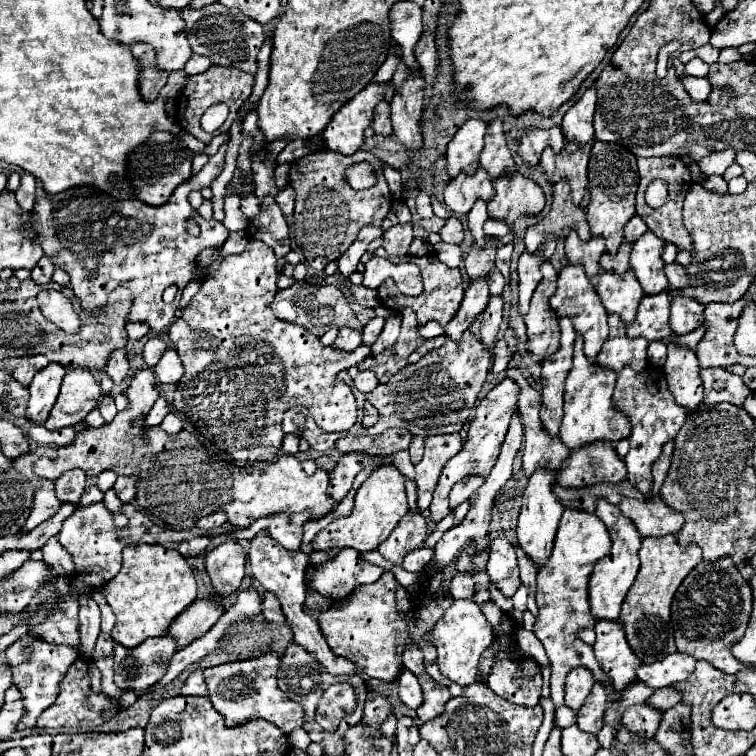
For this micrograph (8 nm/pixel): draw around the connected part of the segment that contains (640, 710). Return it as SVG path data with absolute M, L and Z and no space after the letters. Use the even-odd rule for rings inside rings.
M635 704L623 714L623 726L641 738L653 738L661 720L661 710L649 704Z

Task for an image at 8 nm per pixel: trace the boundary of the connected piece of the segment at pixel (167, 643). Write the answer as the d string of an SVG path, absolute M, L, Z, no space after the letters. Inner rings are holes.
M165 634L149 638L137 648L125 648L115 642L115 684L127 692L145 692L165 676L177 644Z

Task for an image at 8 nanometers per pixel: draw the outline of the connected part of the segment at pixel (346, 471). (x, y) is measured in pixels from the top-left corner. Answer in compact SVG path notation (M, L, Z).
M349 453L345 454L339 464L329 472L331 484L329 484L329 496L335 500L341 500L353 484L355 476L363 470L367 464L393 464L391 456L369 456L369 454Z

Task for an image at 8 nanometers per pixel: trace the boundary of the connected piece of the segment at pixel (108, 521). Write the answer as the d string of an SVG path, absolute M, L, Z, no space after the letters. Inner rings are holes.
M103 502L91 504L91 506L77 506L77 512L73 516L65 518L65 524L61 532L57 534L57 540L63 544L63 548L73 556L75 562L75 576L79 576L89 588L97 588L107 584L113 576L117 576L121 568L121 552L125 546L135 544L135 542L145 542L145 544L163 544L165 548L181 552L181 556L197 556L203 552L211 542L205 536L195 536L189 532L175 532L167 530L163 526L153 524L145 512L139 512L133 504L121 504L121 512L129 518L127 528L117 528L113 524L113 512L105 508Z

